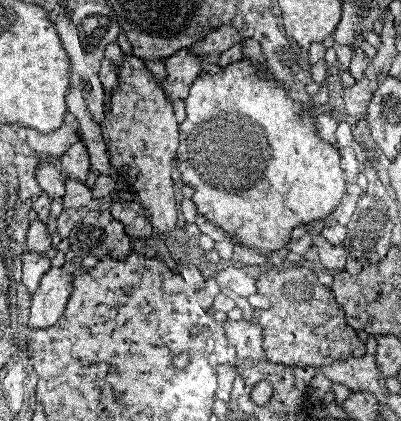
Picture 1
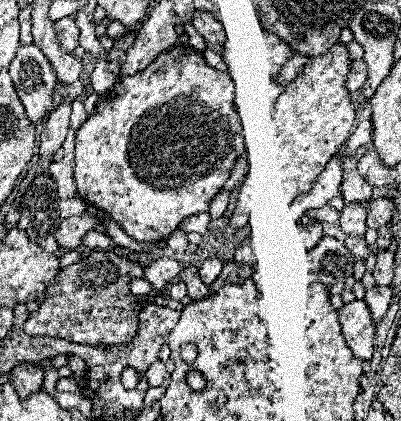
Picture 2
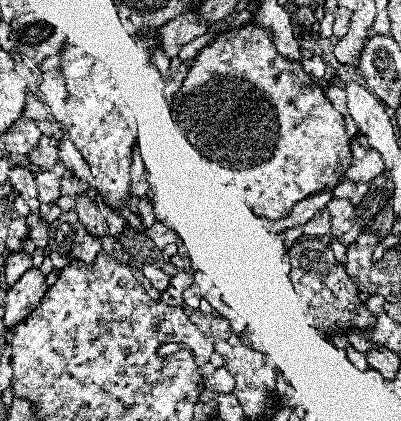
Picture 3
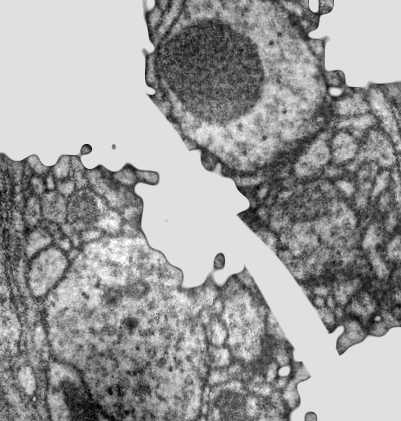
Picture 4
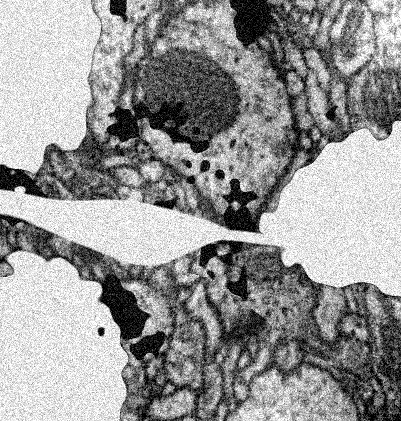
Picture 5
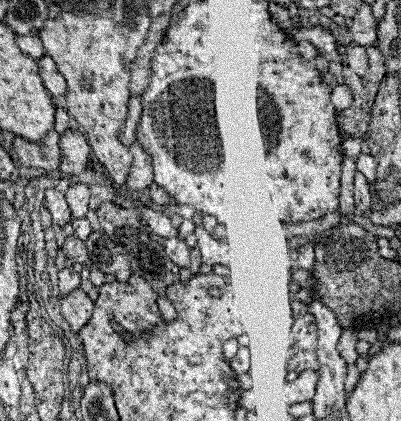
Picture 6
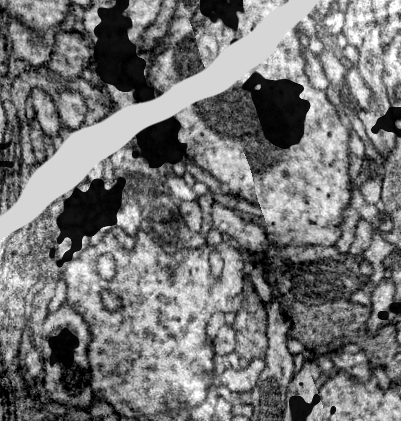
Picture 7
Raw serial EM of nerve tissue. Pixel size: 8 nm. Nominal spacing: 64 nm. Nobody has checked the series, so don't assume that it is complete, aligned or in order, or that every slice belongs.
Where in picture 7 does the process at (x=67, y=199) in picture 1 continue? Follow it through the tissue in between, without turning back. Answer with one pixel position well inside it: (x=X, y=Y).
(x=70, y=105)

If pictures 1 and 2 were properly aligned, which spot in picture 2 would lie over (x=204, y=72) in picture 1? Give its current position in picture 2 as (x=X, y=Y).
(x=221, y=66)

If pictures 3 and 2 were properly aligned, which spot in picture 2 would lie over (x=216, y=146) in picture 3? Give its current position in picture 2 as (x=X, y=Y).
(x=184, y=167)

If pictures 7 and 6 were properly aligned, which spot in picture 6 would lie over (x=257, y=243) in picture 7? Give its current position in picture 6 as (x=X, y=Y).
(x=304, y=265)

